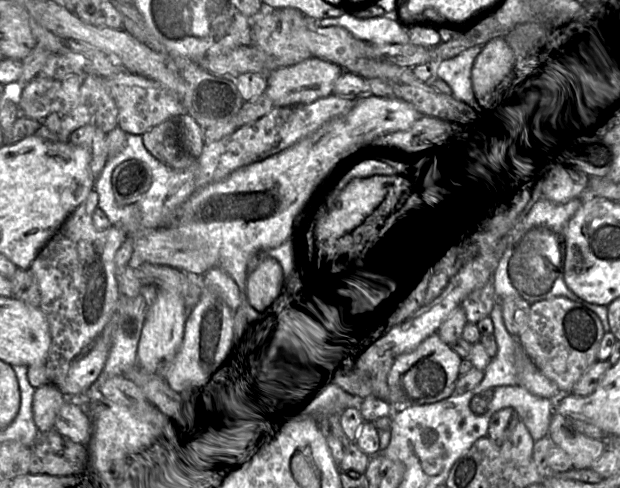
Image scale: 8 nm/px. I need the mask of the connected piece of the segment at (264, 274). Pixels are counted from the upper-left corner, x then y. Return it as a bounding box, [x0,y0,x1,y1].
[247,256,284,307]

